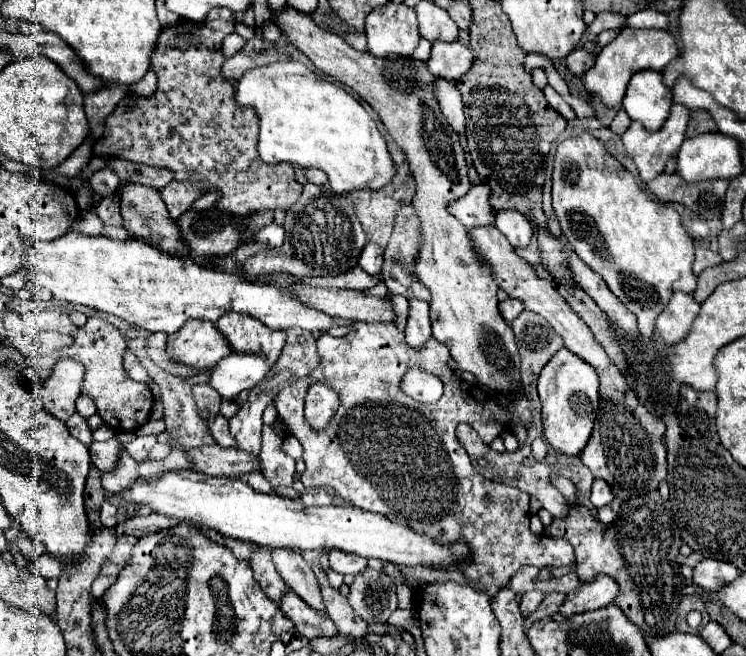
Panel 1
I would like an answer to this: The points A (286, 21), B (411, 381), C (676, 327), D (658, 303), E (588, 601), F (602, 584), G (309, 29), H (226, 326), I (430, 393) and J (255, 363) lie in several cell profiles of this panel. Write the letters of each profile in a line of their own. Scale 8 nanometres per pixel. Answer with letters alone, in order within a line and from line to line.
A G
B I
C
D
E F
H
J

